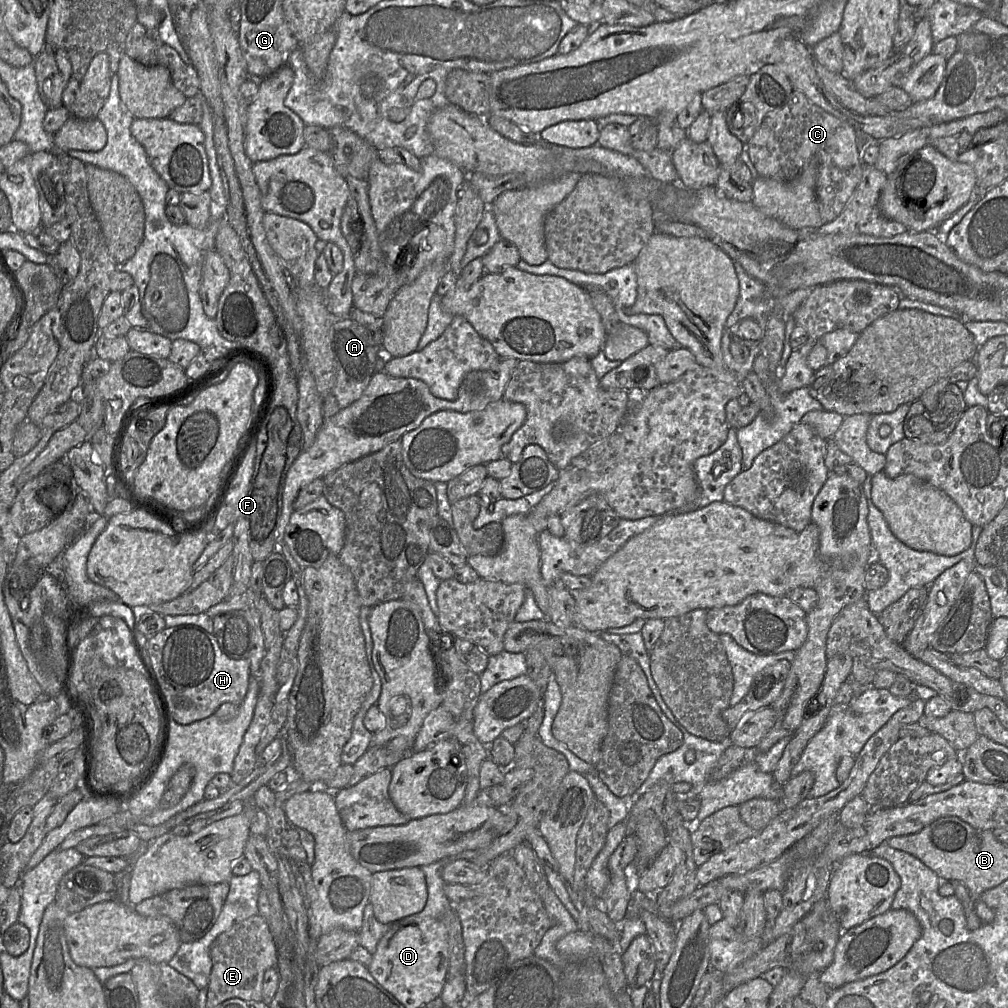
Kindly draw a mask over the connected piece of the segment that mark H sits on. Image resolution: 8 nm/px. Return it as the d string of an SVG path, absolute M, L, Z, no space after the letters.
M189 624L166 627L148 638L147 652L167 699L171 719L179 724L191 724L208 718L224 703L241 705L246 697L251 676L248 659L235 660L227 657L221 651L214 635L201 627Z

